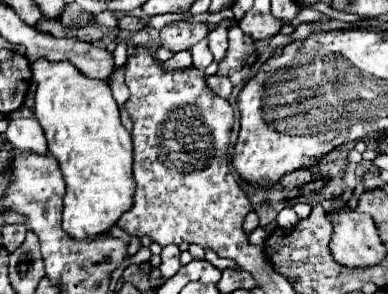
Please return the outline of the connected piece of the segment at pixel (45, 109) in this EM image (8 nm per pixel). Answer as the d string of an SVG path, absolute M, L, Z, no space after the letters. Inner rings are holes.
M38 58L32 64L32 78L38 82L34 114L42 124L42 130L48 140L48 150L58 160L66 182L62 226L72 238L78 240L104 234L112 224L116 224L116 218L120 218L120 214L124 214L132 206L132 194L134 194L134 178L130 174L132 140L130 134L120 124L120 110L112 98L110 86L106 80L84 76L68 60L50 62L46 58Z

